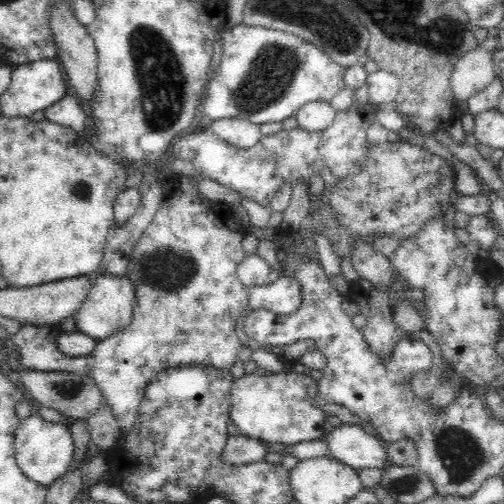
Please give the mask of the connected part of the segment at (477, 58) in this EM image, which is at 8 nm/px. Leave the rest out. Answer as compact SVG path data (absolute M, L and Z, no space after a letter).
M482 44L465 52L453 66L450 89L454 100L461 103L483 91L497 77L491 51Z

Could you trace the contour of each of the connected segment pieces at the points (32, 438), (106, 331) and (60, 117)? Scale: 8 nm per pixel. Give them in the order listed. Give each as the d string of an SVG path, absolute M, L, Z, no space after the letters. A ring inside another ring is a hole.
M29 397L31 410L30 416L22 419L15 432L14 450L15 459L22 473L34 483L50 485L57 478L64 475L74 458L74 443L71 430L64 424L48 422L38 415L40 403Z
M102 271L94 275L93 280L92 289L72 317L76 331L83 332L98 342L122 330L130 322L136 293L128 276L113 276Z
M66 93L52 106L45 108L45 119L79 133L87 129L86 114L82 110L82 104L74 96Z

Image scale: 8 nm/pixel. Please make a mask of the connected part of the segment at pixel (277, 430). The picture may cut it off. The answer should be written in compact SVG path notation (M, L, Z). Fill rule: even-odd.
M257 368L251 374L234 379L231 390L230 419L240 434L266 442L298 444L322 438L328 430L326 415L314 407L308 396L310 385L316 381L310 374L292 372L270 372Z

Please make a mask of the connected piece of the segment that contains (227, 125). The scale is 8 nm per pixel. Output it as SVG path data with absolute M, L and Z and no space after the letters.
M223 118L205 123L218 138L226 140L237 148L252 148L260 142L260 126L241 118Z

